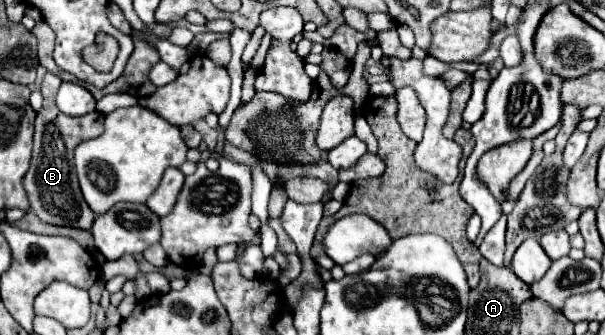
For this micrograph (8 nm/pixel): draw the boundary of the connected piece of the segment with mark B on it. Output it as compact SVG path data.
M50 72L42 80L44 106L36 114L36 122L34 122L34 152L32 152L30 168L24 176L24 190L26 190L28 202L30 202L30 210L42 222L90 230L90 226L94 222L94 212L82 198L78 178L74 174L74 148L80 142L102 134L104 116L98 112L90 112L90 114L78 116L78 118L62 114L54 102L60 84L62 84L62 80Z

